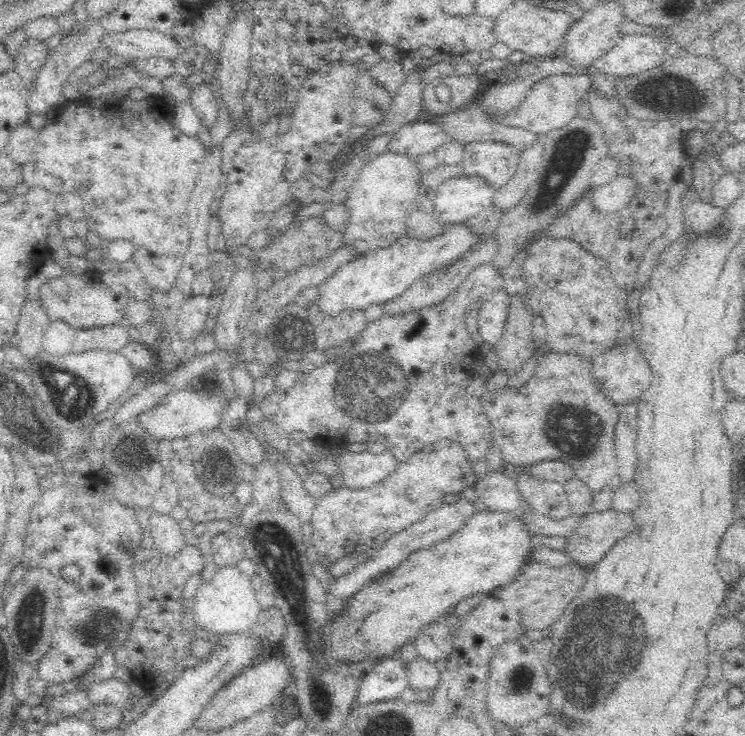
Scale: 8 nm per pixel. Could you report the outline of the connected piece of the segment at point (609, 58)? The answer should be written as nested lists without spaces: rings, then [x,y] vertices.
[[[630,32],[623,34],[616,46],[602,58],[594,60],[592,66],[598,68],[598,72],[604,72],[604,75],[634,76],[662,65],[666,58],[666,48],[656,38]]]

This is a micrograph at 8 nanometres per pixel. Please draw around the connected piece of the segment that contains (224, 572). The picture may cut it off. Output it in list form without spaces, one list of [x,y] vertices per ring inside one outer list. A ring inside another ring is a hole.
[[[238,564],[226,565],[217,569],[216,574],[210,578],[210,582],[204,582],[197,586],[193,597],[192,612],[198,626],[202,626],[210,634],[222,635],[246,635],[258,620],[262,610],[276,608],[272,595],[270,602],[260,604],[260,600],[254,596],[251,586],[252,579],[238,571]]]

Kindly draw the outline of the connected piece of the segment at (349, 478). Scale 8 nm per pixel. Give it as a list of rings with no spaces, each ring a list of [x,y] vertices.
[[[343,449],[342,454],[335,459],[341,467],[342,484],[346,484],[348,488],[354,488],[354,490],[365,489],[384,480],[399,465],[396,457],[386,450],[381,453],[369,453],[368,451],[356,453]]]

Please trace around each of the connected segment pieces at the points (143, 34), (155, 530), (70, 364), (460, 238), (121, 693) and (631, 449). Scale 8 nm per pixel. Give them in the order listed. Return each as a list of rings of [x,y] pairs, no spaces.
[[[126,30],[118,34],[109,33],[104,36],[102,44],[116,54],[131,60],[148,59],[166,55],[172,62],[183,52],[184,44],[176,42],[170,35],[156,30]]]
[[[152,508],[145,510],[144,514],[148,519],[148,528],[152,532],[152,538],[154,538],[154,546],[160,548],[158,551],[162,551],[164,555],[173,555],[179,552],[186,544],[179,520],[170,514],[160,514]]]
[[[90,350],[84,354],[68,354],[68,356],[50,356],[58,370],[70,372],[82,380],[96,382],[96,414],[104,412],[110,404],[118,402],[123,393],[136,388],[138,373],[132,370],[130,362],[120,352],[106,352],[106,350]]]
[[[456,224],[432,240],[420,244],[416,242],[416,248],[414,248],[414,240],[408,240],[408,246],[404,248],[388,246],[388,248],[366,252],[360,258],[354,258],[346,266],[338,268],[336,274],[328,276],[318,286],[318,298],[315,303],[321,313],[337,319],[352,309],[366,310],[370,305],[393,302],[410,288],[412,282],[422,278],[426,272],[432,273],[451,263],[452,260],[466,253],[466,250],[470,252],[472,246],[474,246],[474,234],[468,228]]]
[[[113,676],[109,679],[92,681],[85,684],[85,695],[93,705],[112,704],[121,710],[131,707],[130,691],[126,683],[116,680]]]
[[[630,403],[628,406],[620,406],[620,420],[616,426],[615,455],[617,467],[616,478],[620,478],[622,484],[632,482],[636,474],[636,434],[638,434],[638,404]]]

